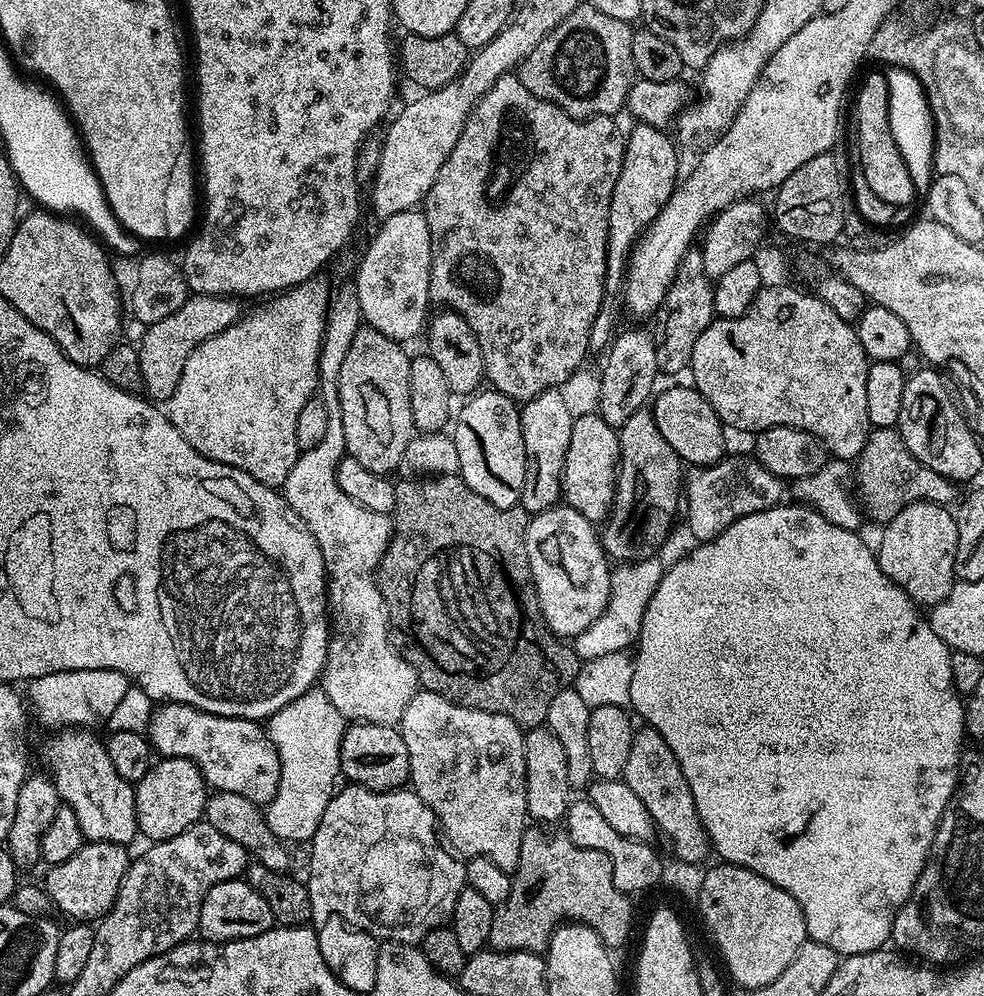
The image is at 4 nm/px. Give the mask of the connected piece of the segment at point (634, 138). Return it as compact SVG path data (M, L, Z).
M643 122L627 133L624 161L614 194L610 202L610 226L608 227L608 273L604 276L605 293L619 293L624 287L624 273L628 267L628 258L632 248L643 234L645 228L658 218L662 206L678 187L676 171L680 160L676 157L677 145L667 136L667 131Z

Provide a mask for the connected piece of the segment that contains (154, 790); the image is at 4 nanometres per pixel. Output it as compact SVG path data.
M169 756L160 758L153 763L151 770L134 785L136 790L136 827L141 833L149 836L149 841L159 842L169 840L182 834L192 824L201 823L204 815L204 804L210 795L209 785L204 779L204 774L193 760Z

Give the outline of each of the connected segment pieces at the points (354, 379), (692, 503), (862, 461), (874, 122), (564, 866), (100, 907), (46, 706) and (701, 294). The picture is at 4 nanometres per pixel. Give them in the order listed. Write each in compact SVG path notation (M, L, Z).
M364 326L358 334L354 334L354 342L350 342L350 350L346 350L346 358L342 358L342 370L338 374L338 394L342 410L342 430L346 434L346 452L351 459L362 462L366 470L379 476L388 476L397 471L402 462L402 454L406 454L406 446L412 441L416 432L414 414L410 410L410 352L399 340L386 338L378 330Z
M751 455L731 456L717 464L693 467L689 476L687 473L682 488L686 508L688 504L686 523L700 542L714 539L743 516L777 507L782 500L780 495L786 492L780 477L770 474L770 470L766 470L766 466L762 466Z
M877 428L869 431L866 446L860 452L858 459L854 464L854 492L858 497L858 503L862 509L863 515L868 516L872 520L877 520L880 526L888 524L902 510L906 510L906 506L916 504L919 500L925 500L928 504L951 505L951 500L957 499L957 485L946 479L942 474L938 474L934 470L930 470L922 462L918 462L918 458L914 458L914 454L910 454L910 450L900 441L900 434L896 428Z
M883 71L872 72L864 80L860 93L856 96L856 152L860 155L858 167L866 174L866 183L870 190L890 202L893 209L900 210L918 196L910 173L899 153L898 145L890 132L890 102L888 101L887 78Z
M536 826L525 827L520 847L520 865L512 876L510 898L495 905L494 926L490 926L489 945L497 952L535 952L543 953L552 940L552 934L565 922L584 924L593 928L603 944L616 950L619 944L628 940L632 932L632 904L629 893L620 892L614 886L612 863L606 854L598 850L580 848L567 834L548 837L547 831Z
M94 840L85 842L78 854L74 854L74 858L51 865L47 869L48 877L42 881L42 887L51 898L55 909L73 916L71 919L76 922L99 921L112 909L112 903L118 898L130 867L128 851L122 844Z
M66 670L39 676L27 685L26 694L35 716L52 729L92 730L97 727L95 724L103 725L110 718L129 687L128 677L118 670Z
M696 246L689 248L678 266L676 277L668 288L666 298L654 313L656 357L661 373L680 372L683 368L685 371L691 365L694 342L698 342L698 338L702 338L702 330L710 327L716 316L713 287L713 281L709 280L706 274L703 251Z

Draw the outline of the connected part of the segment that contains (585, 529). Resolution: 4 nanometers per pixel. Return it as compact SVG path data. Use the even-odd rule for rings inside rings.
M557 506L545 512L535 513L528 521L524 541L530 562L532 588L534 593L536 592L534 600L545 624L548 625L549 632L557 638L575 638L582 634L603 614L611 596L610 560L604 551L597 529L595 532L592 528L595 528L593 521L582 518L582 514L578 514L578 510L567 506Z

